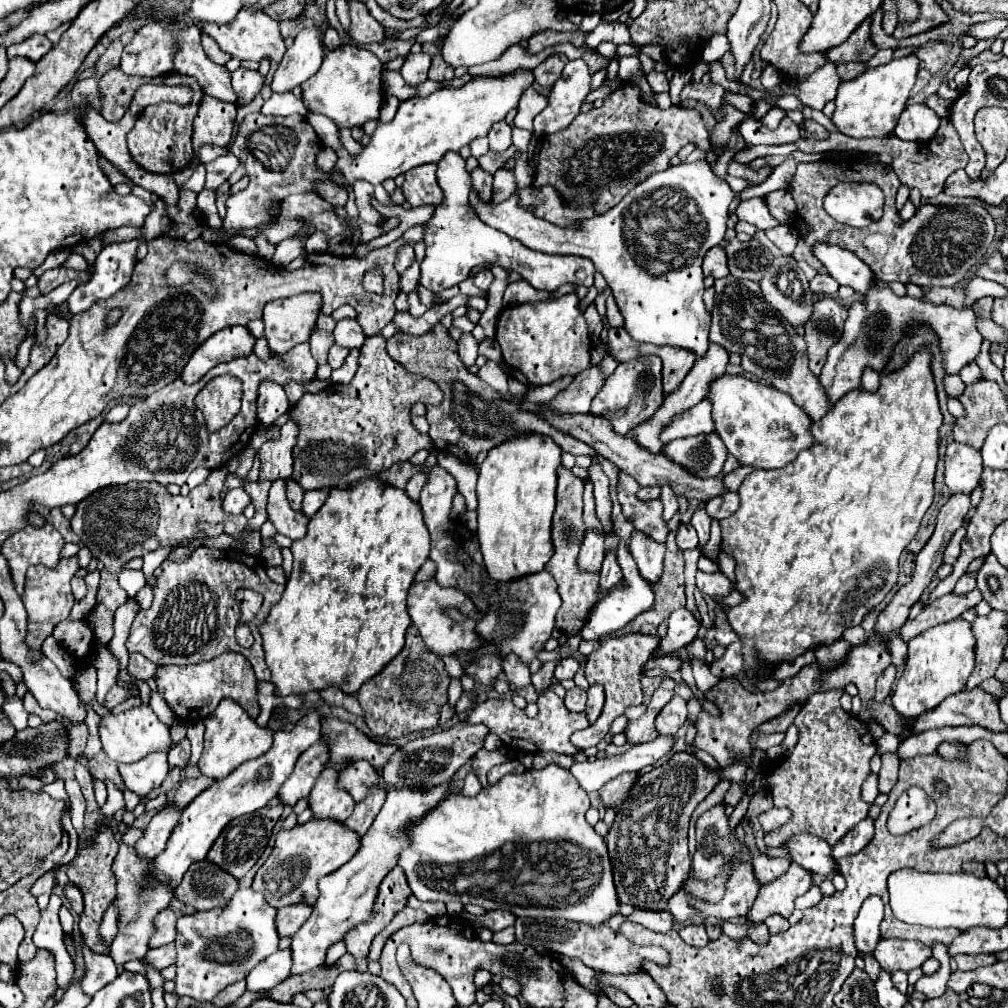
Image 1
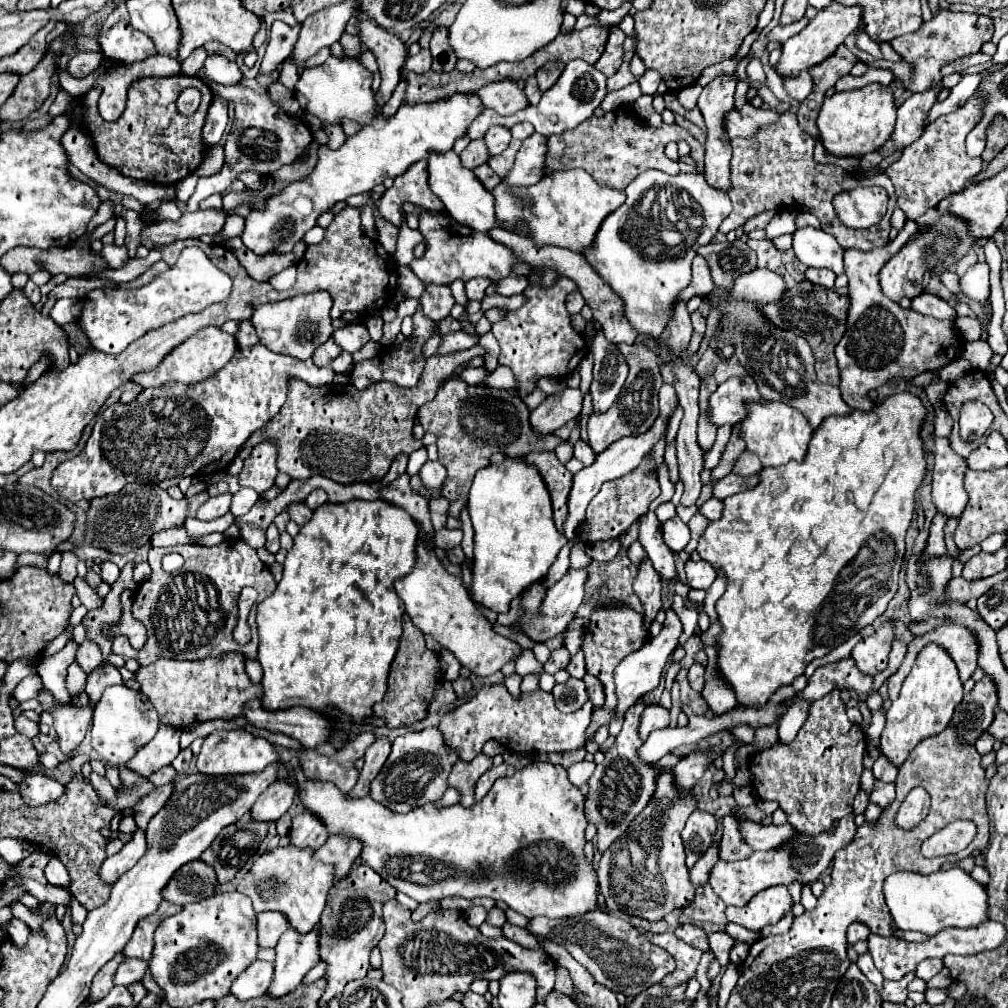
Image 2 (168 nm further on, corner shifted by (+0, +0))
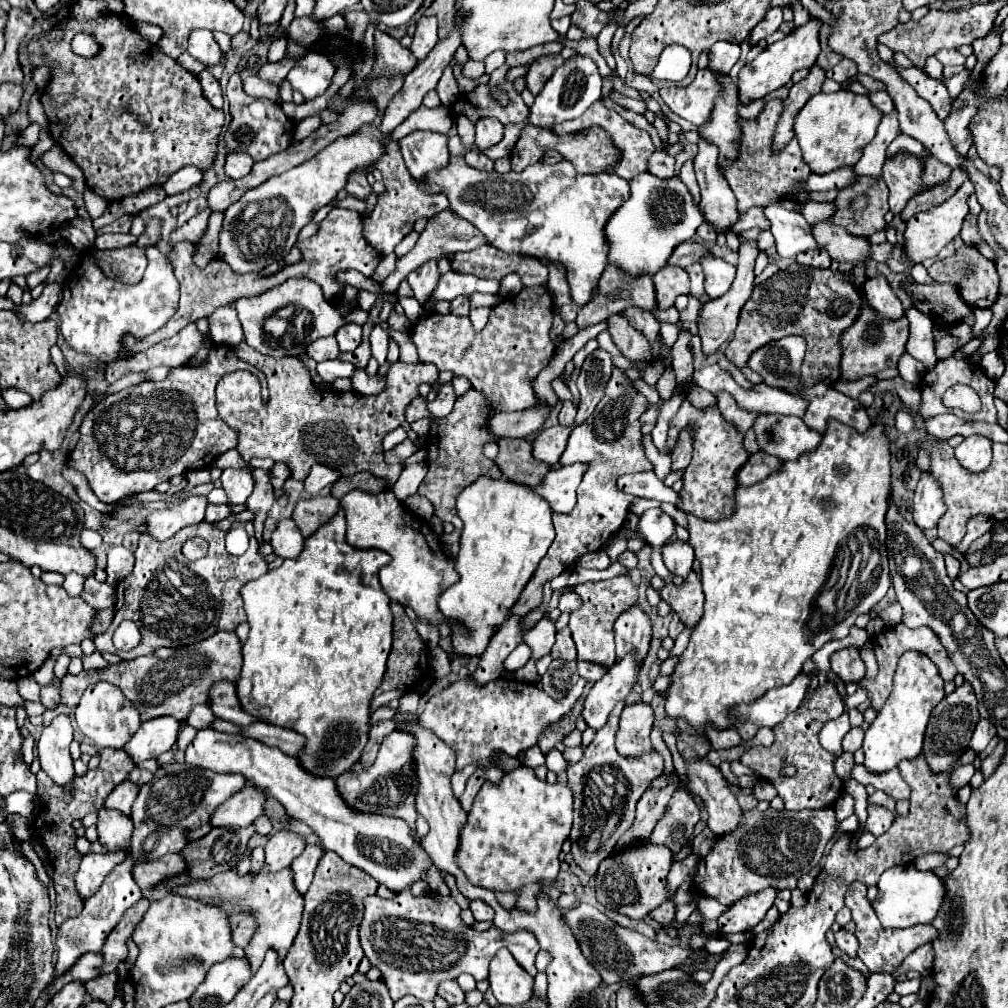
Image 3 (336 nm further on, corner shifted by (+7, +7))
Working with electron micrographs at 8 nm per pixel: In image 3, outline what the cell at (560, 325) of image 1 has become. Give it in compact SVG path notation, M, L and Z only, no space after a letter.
M537 286L533 290L523 288L517 296L495 306L481 332L473 330L468 316L431 312L413 324L409 338L417 346L421 362L435 364L439 372L449 370L453 376L467 378L471 388L481 392L493 410L519 412L541 404L531 384L555 354L555 344L549 336L551 322L551 294L547 286Z

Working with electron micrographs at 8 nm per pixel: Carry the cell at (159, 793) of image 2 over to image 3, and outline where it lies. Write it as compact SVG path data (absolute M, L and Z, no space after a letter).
M129 780L121 782L121 784L115 786L113 792L105 798L105 808L113 808L113 810L119 810L119 812L123 812L125 816L129 816L129 810L131 810L133 798L137 796L137 790L139 790L139 786L133 786Z

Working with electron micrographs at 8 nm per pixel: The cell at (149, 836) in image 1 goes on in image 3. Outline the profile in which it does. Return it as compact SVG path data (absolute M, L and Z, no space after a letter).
M119 850L117 854L85 854L75 874L75 888L81 900L91 898L101 888L101 882L105 880L109 870L123 860L125 860L123 850Z

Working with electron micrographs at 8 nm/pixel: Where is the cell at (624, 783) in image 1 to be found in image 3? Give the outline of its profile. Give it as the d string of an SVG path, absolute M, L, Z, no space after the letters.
M617 702L609 720L597 730L593 742L585 748L583 758L567 770L567 786L573 792L573 828L569 834L573 862L589 876L595 876L599 862L607 858L625 830L633 824L635 804L649 788L649 784L663 774L663 758L657 752L645 758L621 758L615 750L613 734L617 732L617 718L625 702Z

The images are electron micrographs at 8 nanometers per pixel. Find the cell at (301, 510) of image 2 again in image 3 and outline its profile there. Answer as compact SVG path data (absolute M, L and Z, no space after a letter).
M313 496L299 500L293 510L293 520L301 534L307 538L317 528L327 524L339 512L339 500L333 496Z

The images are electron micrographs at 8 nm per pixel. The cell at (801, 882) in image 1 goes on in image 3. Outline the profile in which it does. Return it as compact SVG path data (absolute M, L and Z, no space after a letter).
M765 888L759 894L753 894L749 898L743 898L741 902L735 902L717 922L721 934L735 934L735 932L749 932L753 930L767 910L773 906L777 898L777 892L773 888Z

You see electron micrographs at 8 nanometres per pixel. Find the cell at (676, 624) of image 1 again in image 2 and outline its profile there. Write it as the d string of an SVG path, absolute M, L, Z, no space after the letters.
M666 609L666 621L664 621L664 627L662 627L660 635L658 635L658 637L650 637L642 649L638 649L636 653L628 655L628 657L616 667L614 679L616 679L616 695L620 697L620 705L616 705L616 715L618 715L618 719L608 725L608 727L610 727L611 736L616 737L616 735L620 733L622 717L624 717L626 709L632 707L642 695L646 695L648 691L652 691L652 689L658 687L660 675L662 675L662 671L664 671L666 663L668 663L668 657L670 657L672 651L678 647L680 635L682 635L682 621L680 621L680 617L678 617L672 609Z

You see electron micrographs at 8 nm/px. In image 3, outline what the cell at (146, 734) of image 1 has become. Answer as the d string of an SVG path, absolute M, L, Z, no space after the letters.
M97 682L97 684L87 686L87 690L83 692L83 696L81 696L81 700L75 708L75 722L77 722L79 730L99 750L103 750L103 748L123 748L141 724L139 712L133 706L133 702L129 702L121 694L121 690L117 690L117 686L111 686L107 682Z

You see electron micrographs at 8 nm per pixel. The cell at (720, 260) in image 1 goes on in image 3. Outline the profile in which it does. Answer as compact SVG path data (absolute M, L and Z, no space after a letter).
M665 266L653 276L653 286L655 286L655 298L657 298L655 310L665 310L673 306L679 294L689 292L689 276L683 268Z

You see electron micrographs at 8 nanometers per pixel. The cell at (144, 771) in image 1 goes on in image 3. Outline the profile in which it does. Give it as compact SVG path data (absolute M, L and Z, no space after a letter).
M169 716L143 722L139 730L133 734L131 742L125 746L125 750L133 758L135 764L149 760L149 758L157 758L159 754L171 750L171 746L177 740L179 726L181 724Z

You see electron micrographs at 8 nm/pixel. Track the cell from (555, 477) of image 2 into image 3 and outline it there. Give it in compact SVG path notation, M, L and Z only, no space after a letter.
M501 438L497 440L499 454L493 460L505 478L525 486L537 486L541 478L549 472L549 466L535 460L531 454L531 442Z

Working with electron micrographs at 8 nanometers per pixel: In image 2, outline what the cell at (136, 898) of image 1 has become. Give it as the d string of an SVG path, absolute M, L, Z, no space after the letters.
M120 951L120 953L116 953L116 957L112 961L108 961L108 965L104 965L100 969L100 973L94 977L92 987L90 987L92 1001L98 1001L100 997L104 997L114 987L114 973L122 961L124 961L124 953Z

